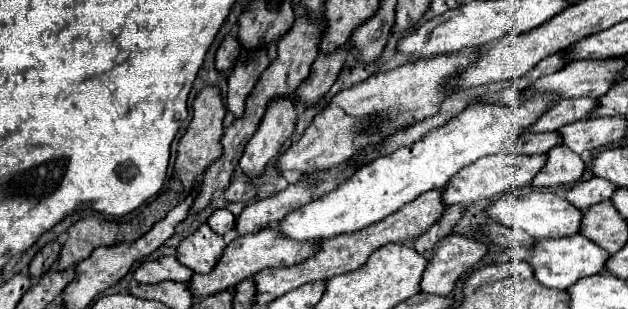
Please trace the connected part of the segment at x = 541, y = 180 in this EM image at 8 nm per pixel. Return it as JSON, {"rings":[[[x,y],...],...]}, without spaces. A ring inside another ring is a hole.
{"rings":[[[556,146],[548,152],[546,166],[536,174],[532,186],[556,188],[576,184],[584,174],[584,160],[566,146]]]}

